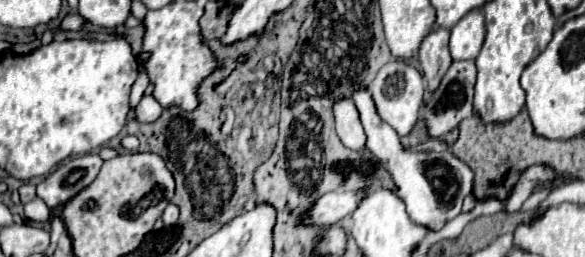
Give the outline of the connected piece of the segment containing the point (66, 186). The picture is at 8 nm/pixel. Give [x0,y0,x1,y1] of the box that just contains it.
[36,155,102,207]

